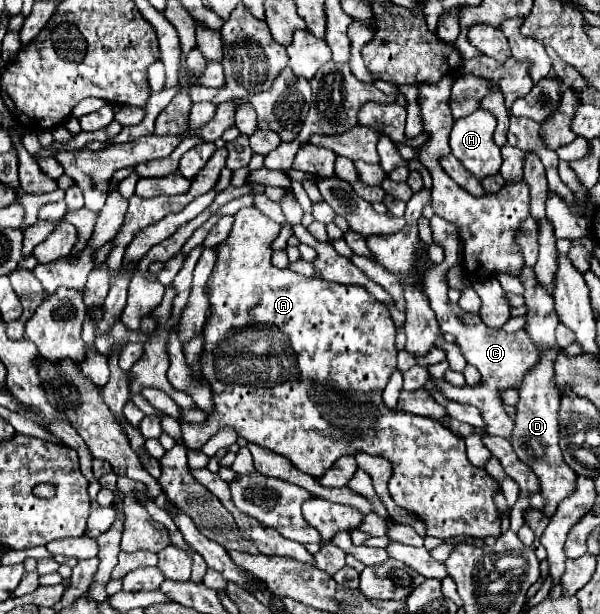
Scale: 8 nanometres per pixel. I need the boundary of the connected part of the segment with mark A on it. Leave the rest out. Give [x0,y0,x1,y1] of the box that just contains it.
[181,207,501,541]

